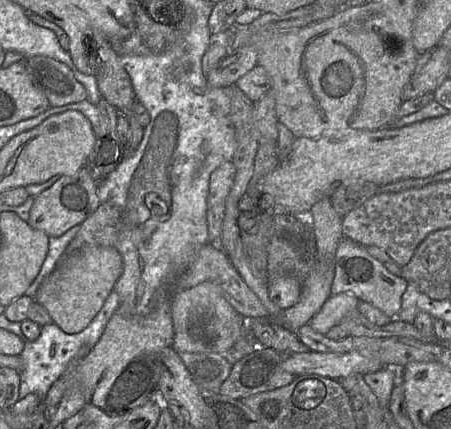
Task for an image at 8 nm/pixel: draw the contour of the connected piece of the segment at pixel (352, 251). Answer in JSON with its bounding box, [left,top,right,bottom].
[331,236,408,319]

